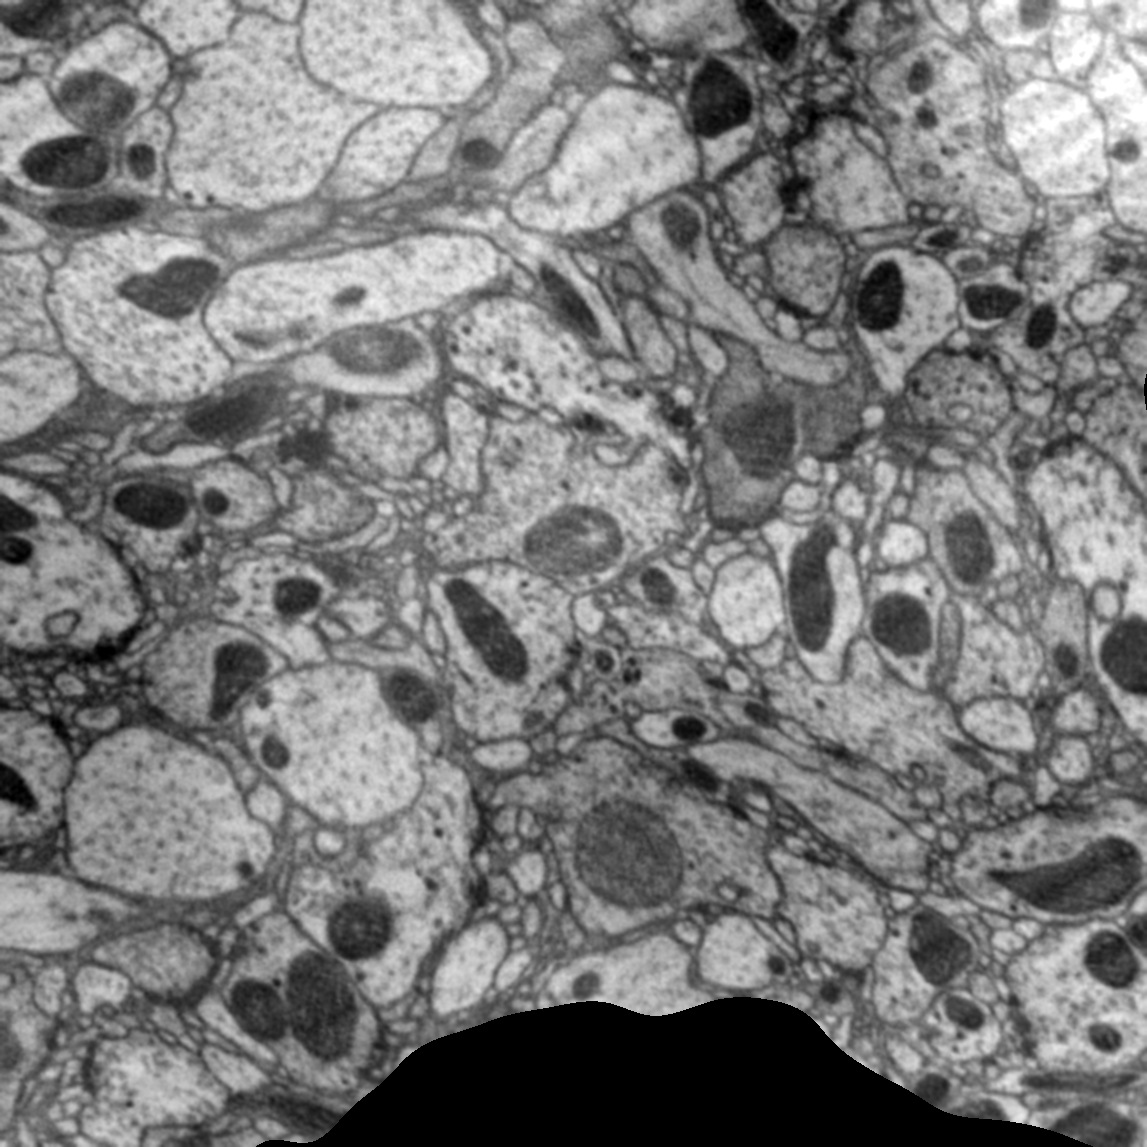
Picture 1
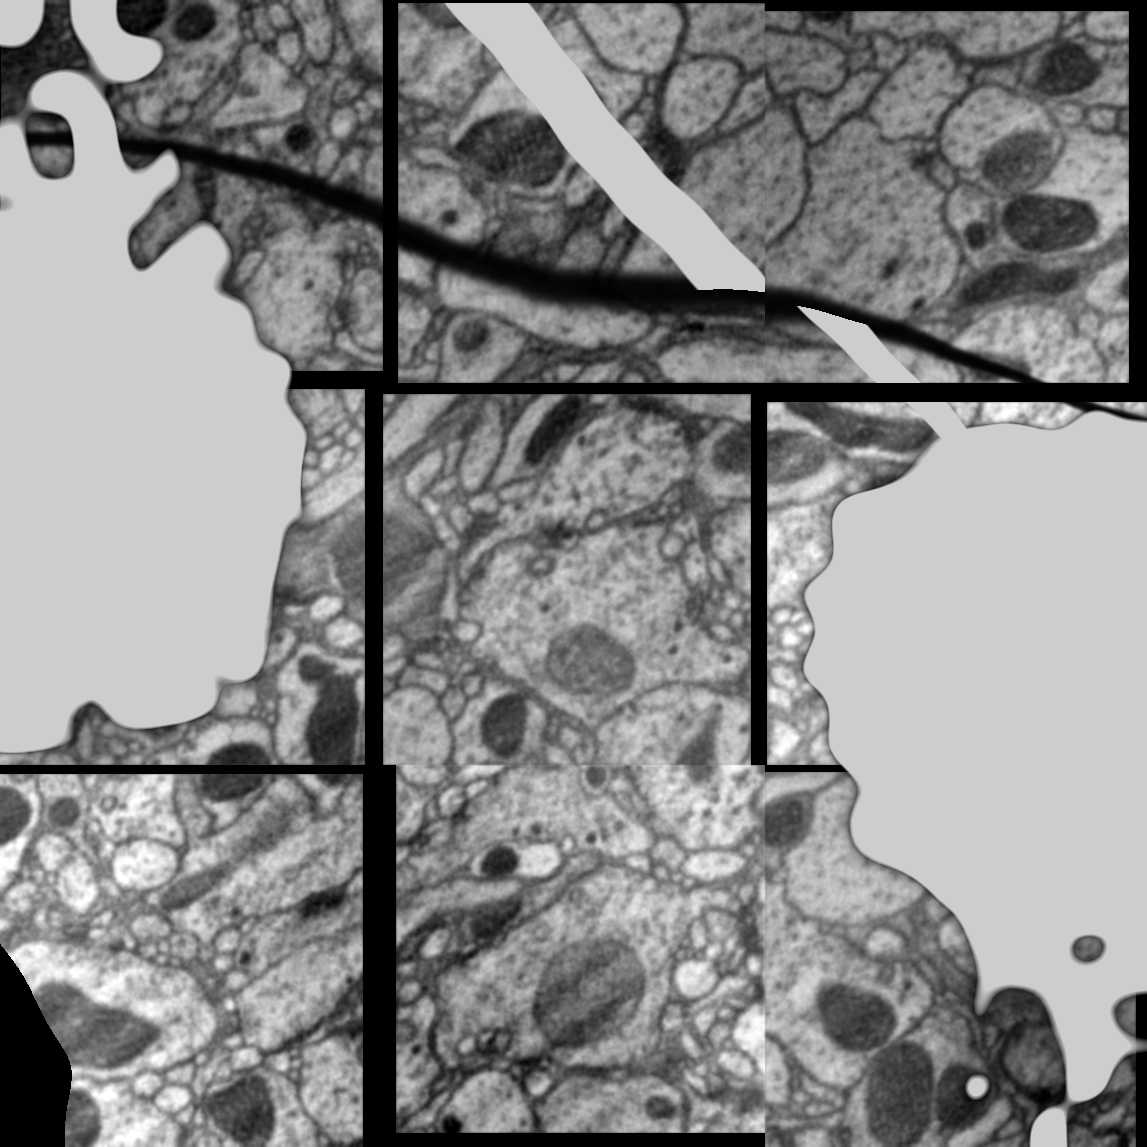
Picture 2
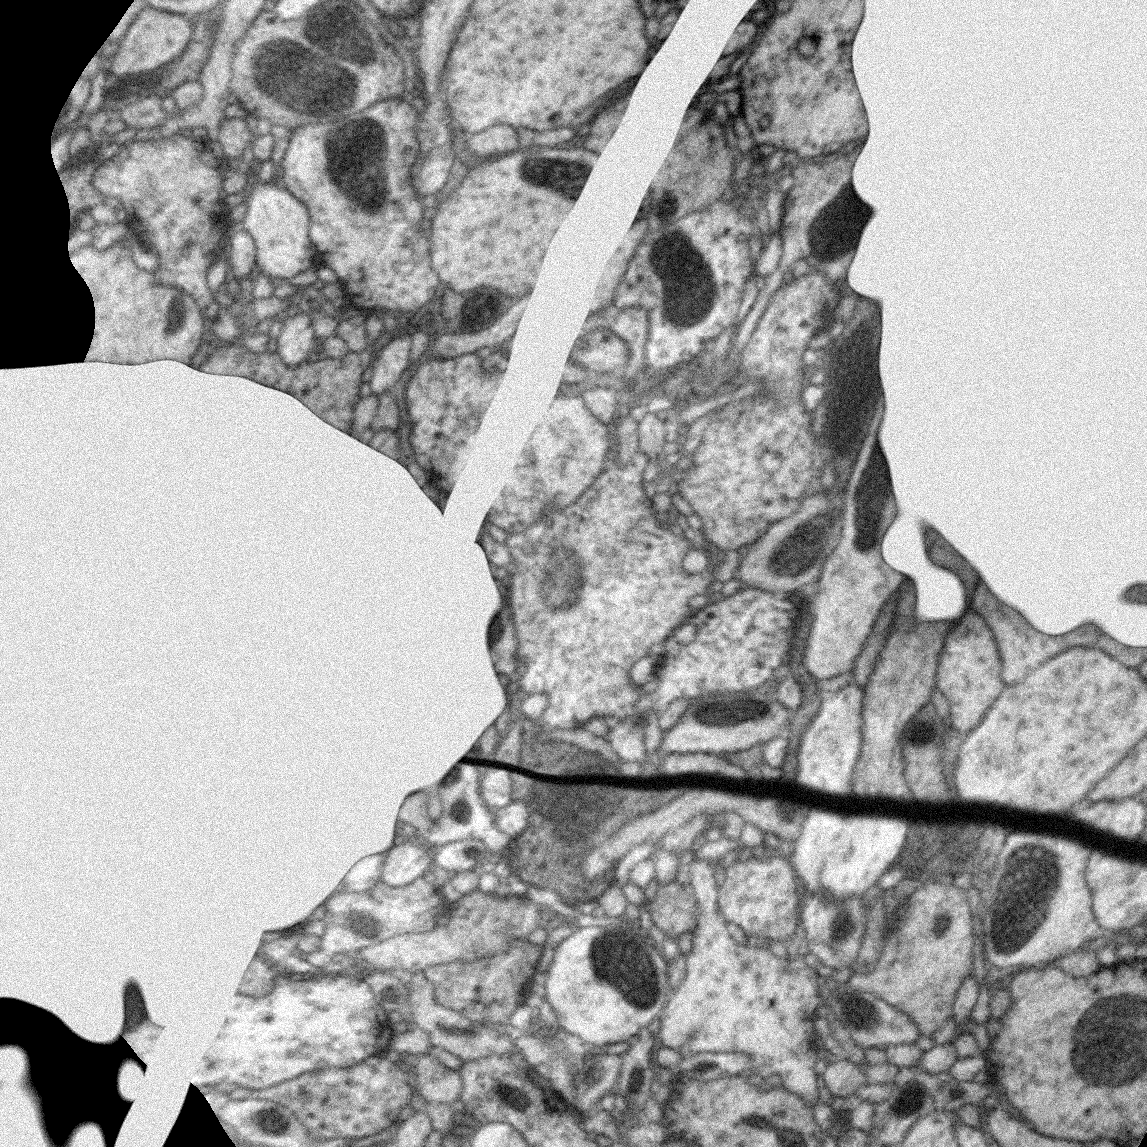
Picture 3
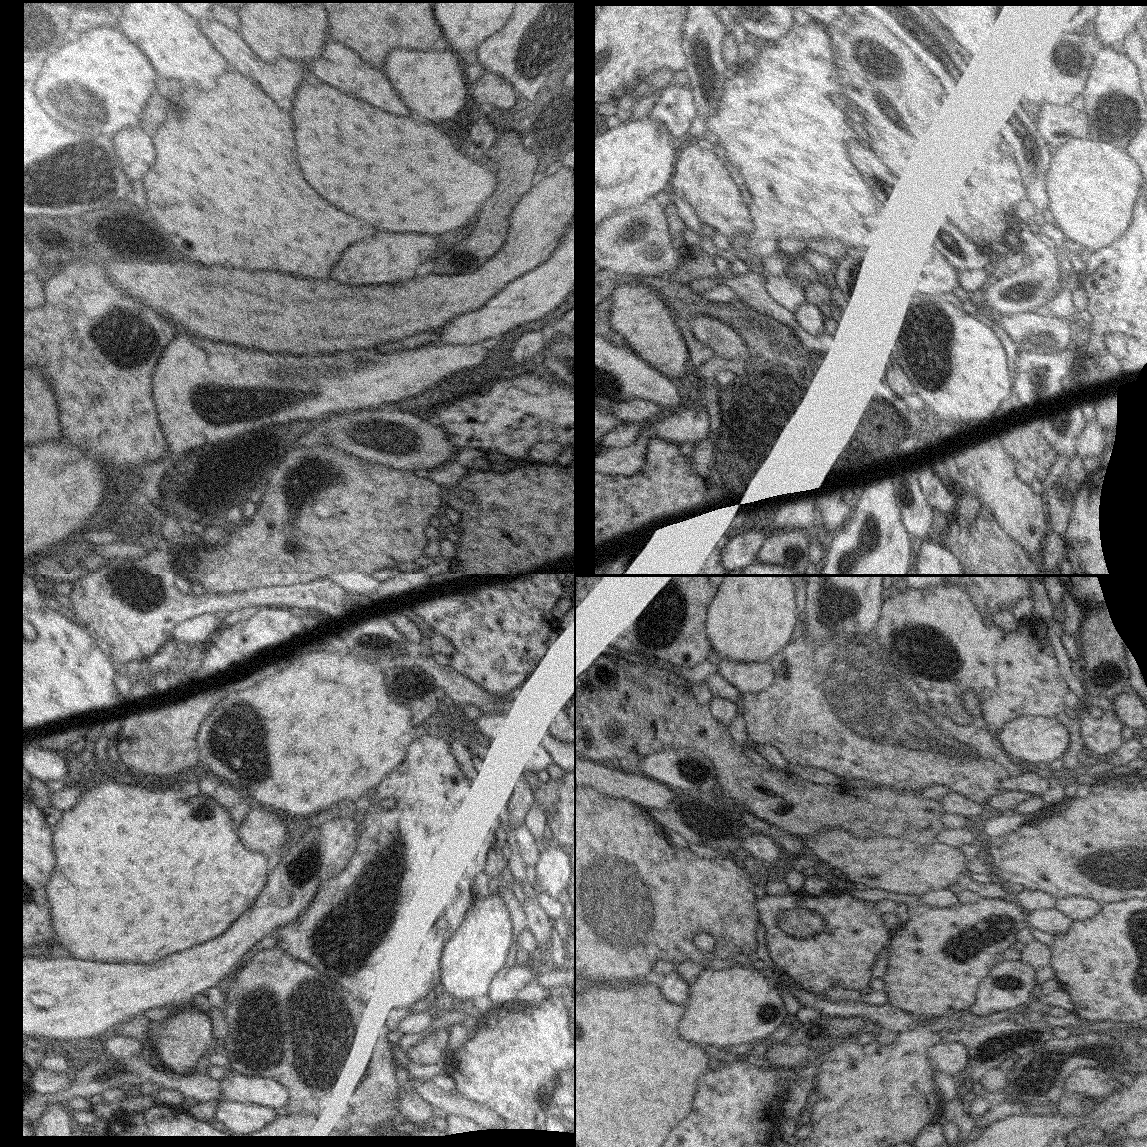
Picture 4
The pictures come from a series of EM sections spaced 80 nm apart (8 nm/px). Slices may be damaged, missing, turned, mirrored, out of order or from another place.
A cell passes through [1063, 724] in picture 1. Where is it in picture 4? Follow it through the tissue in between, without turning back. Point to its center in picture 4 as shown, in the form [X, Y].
[1128, 708]

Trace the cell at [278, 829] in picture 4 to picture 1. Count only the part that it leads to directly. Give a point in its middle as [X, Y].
[267, 805]

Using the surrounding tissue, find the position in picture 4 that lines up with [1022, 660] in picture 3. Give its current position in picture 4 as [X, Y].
[342, 225]

